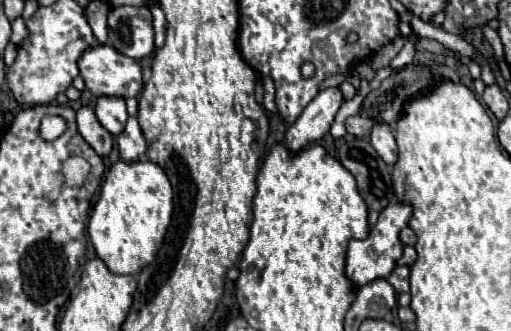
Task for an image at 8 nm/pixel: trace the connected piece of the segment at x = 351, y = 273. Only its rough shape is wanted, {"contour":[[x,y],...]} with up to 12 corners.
{"contour":[[394,200],[366,240],[348,244],[356,286],[388,278],[404,248],[412,206]]}

